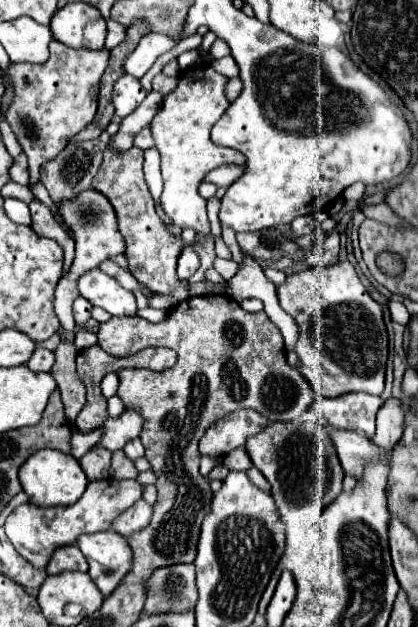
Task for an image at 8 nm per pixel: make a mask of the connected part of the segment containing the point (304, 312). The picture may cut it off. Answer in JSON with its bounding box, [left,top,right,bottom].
[277,261,387,397]

